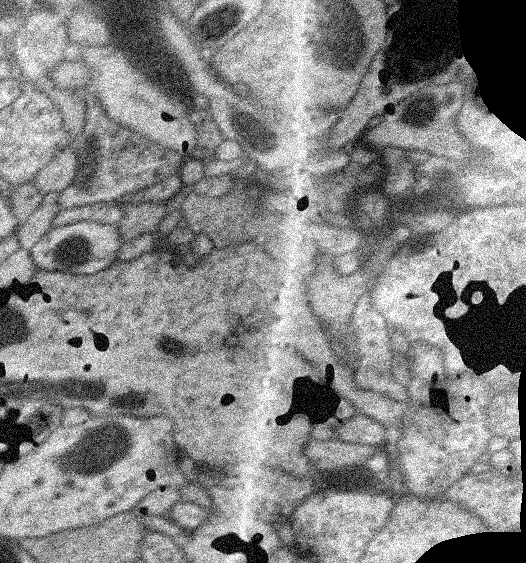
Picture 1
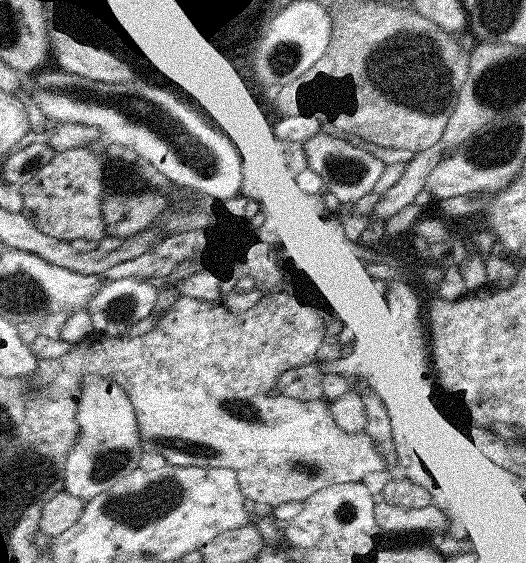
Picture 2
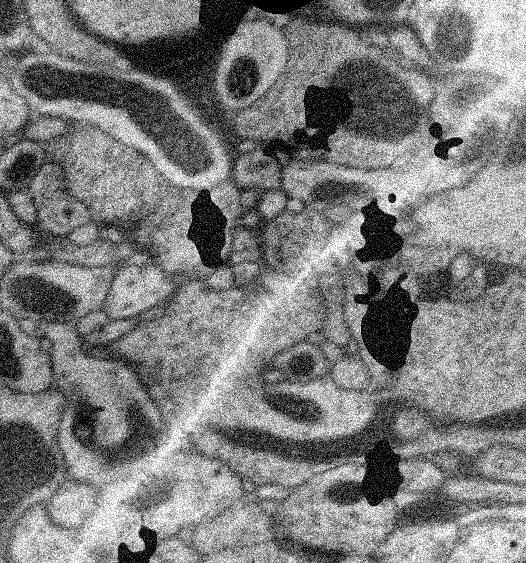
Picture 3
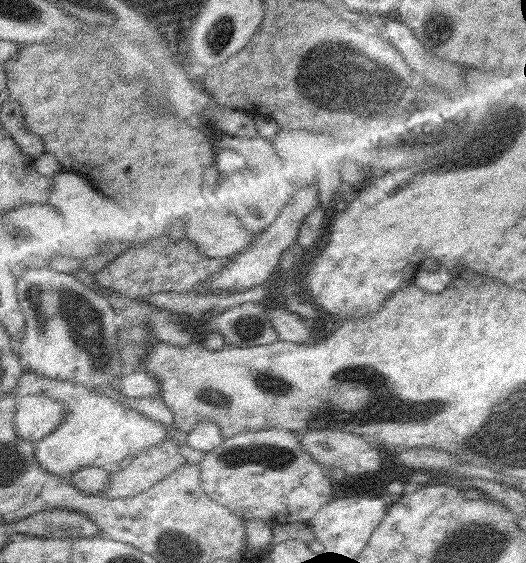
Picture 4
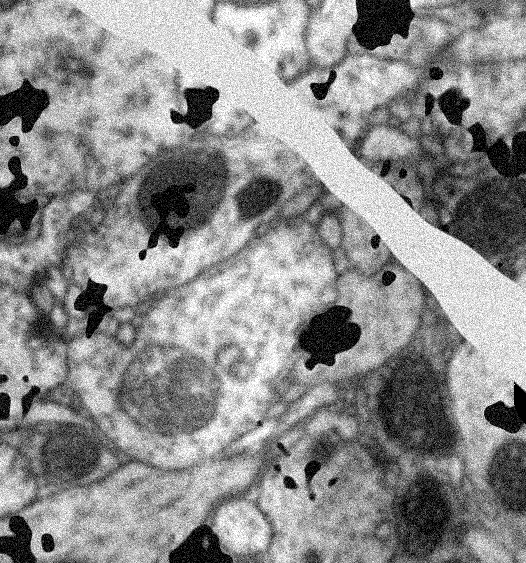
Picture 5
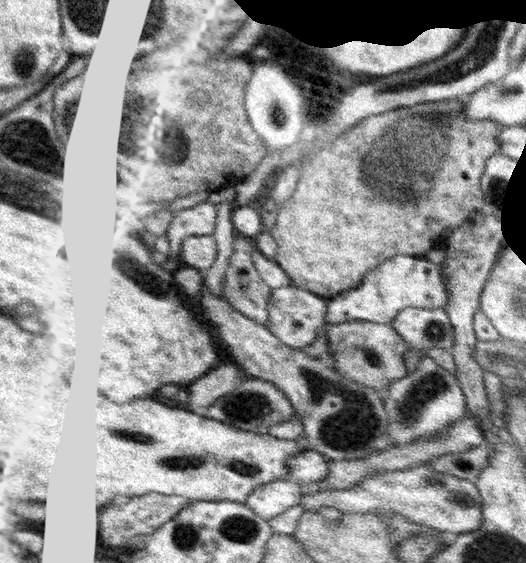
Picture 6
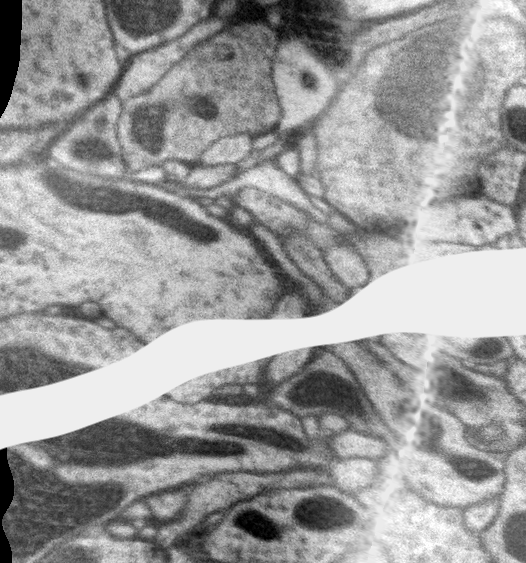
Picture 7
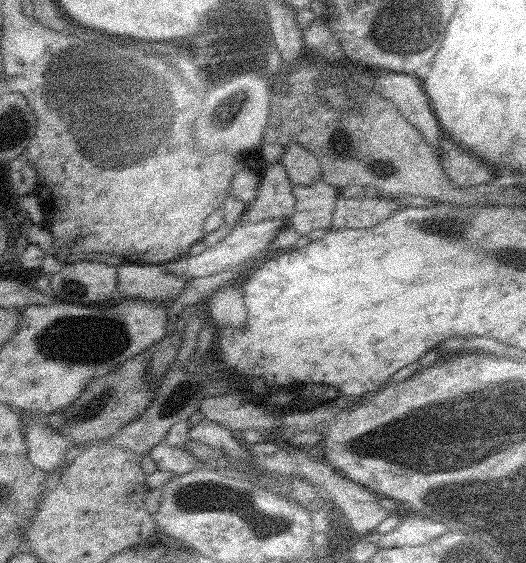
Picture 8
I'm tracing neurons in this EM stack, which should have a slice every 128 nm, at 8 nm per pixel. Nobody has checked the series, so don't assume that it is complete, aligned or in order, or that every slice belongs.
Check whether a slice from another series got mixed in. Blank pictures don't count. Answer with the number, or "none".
5

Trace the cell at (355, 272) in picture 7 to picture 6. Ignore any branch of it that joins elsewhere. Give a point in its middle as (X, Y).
(293, 314)

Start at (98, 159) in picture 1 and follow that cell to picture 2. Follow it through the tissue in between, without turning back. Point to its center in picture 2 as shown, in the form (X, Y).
(61, 205)

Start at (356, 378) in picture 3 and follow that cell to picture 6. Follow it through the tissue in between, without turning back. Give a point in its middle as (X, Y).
(203, 393)

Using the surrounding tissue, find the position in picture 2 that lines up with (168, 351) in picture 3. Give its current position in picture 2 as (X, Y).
(159, 363)

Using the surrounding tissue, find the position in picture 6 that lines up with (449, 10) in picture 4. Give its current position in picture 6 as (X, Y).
(15, 29)

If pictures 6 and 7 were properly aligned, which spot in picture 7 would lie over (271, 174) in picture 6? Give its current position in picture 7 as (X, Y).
(304, 120)

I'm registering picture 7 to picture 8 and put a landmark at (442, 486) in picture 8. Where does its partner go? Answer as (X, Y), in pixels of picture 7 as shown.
(98, 488)

